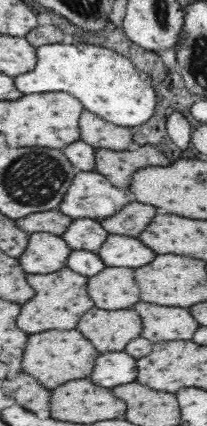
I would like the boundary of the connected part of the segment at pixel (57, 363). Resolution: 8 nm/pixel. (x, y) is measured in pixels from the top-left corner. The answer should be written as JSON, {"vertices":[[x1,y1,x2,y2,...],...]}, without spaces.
{"vertices":[[65,330,65,332,41,332,35,336,29,336,27,348,23,354,23,370,39,380,41,386,45,388,57,388,69,380,81,380,87,378,95,366,95,358,99,352,93,348,93,344,83,338,81,332,77,330]]}

